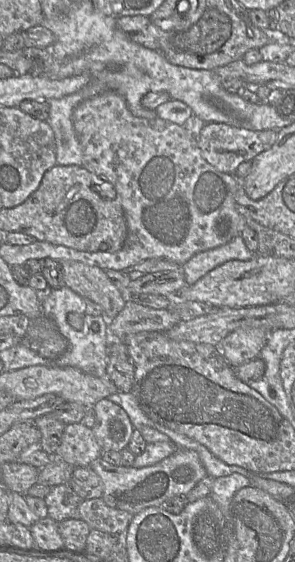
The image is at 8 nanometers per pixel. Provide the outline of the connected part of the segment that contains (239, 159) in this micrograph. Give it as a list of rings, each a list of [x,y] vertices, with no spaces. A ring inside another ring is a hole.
[[[218,122],[205,123],[201,128],[198,146],[203,158],[220,172],[235,175],[237,167],[252,161],[260,153],[269,150],[277,140],[277,130],[255,131]]]

